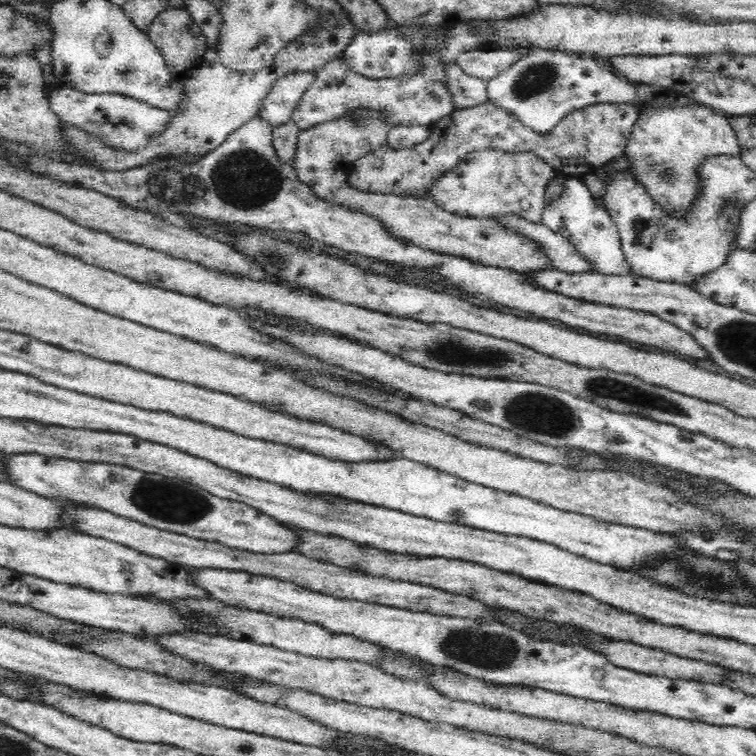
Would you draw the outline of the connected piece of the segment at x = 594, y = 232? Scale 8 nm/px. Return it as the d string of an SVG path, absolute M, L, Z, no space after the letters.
M569 176L564 194L543 210L541 222L546 223L554 232L568 239L578 253L586 255L596 265L596 273L626 275L630 273L628 261L621 250L621 239L616 223L609 213L594 203L590 189L580 177Z

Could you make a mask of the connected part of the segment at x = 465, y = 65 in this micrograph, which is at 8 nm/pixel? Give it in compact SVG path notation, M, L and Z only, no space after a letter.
M492 48L460 53L455 60L470 76L489 81L520 60L521 54L510 50Z

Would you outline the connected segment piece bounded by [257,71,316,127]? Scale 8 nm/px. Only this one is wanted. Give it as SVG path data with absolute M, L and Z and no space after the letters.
M297 71L283 75L265 96L257 114L264 120L269 120L276 127L291 121L292 112L296 110L302 96L314 79L316 72Z

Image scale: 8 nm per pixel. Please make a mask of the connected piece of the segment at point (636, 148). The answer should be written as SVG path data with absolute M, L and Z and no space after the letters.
M649 107L644 114L639 115L624 155L633 162L635 178L647 188L652 200L660 206L660 211L677 219L685 217L703 193L700 165L706 159L720 155L741 158L741 140L738 140L731 122L726 117L713 113L708 107L667 107L666 109Z

